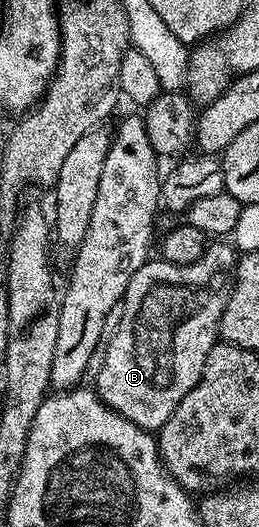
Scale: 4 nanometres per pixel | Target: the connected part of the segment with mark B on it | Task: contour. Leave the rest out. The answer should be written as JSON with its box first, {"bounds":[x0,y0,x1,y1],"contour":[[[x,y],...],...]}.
{"bounds":[96,241,235,433],"contour":[[[214,241],[207,246],[206,252],[200,257],[200,261],[196,261],[192,265],[147,261],[143,267],[136,269],[132,281],[128,281],[126,298],[121,302],[122,316],[120,317],[120,325],[116,329],[116,333],[105,340],[104,365],[100,369],[98,376],[96,376],[96,383],[98,383],[96,384],[96,390],[99,397],[106,403],[106,406],[112,408],[113,411],[118,411],[128,421],[132,421],[132,425],[142,427],[151,433],[157,432],[158,428],[164,425],[164,421],[168,421],[168,417],[172,417],[172,409],[176,409],[176,405],[180,405],[180,401],[184,401],[188,389],[192,389],[196,385],[196,381],[200,381],[200,377],[204,373],[204,365],[206,364],[208,353],[213,349],[214,344],[219,342],[222,314],[228,305],[228,297],[232,286],[232,272],[235,266],[235,248],[229,242]]]}

